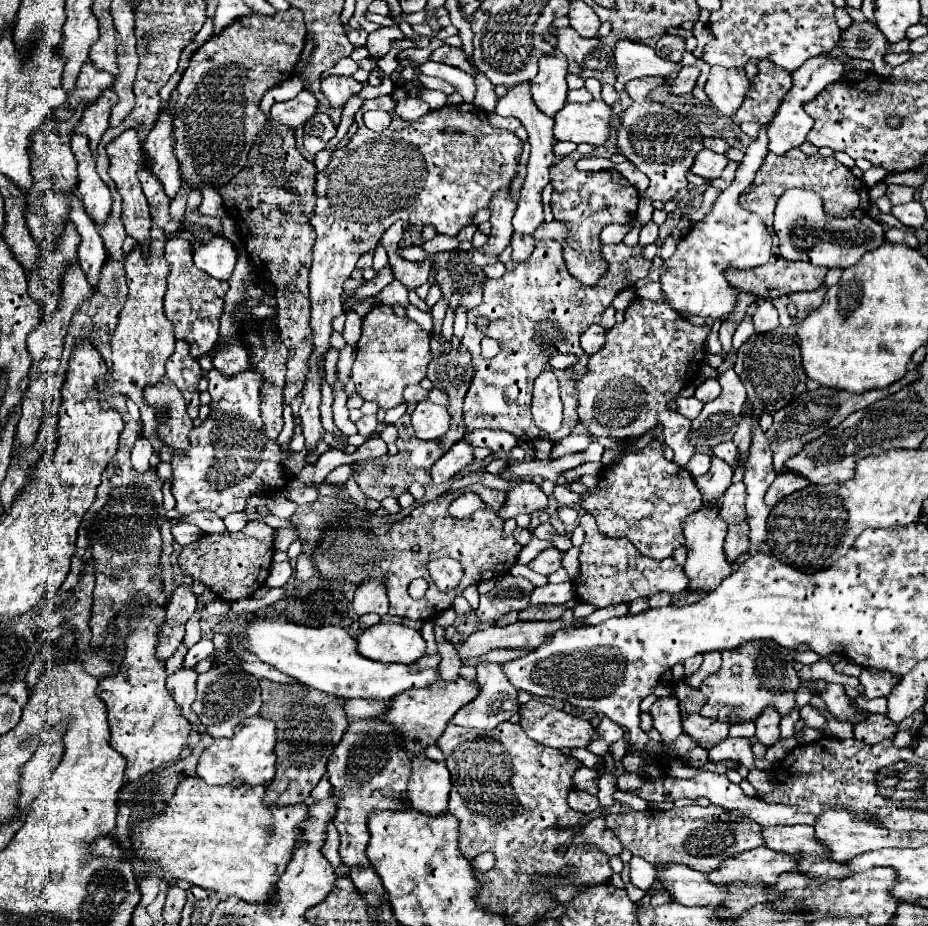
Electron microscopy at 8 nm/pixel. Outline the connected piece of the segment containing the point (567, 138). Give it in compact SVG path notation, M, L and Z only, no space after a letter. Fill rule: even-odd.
M593 100L587 104L565 104L563 110L555 114L553 134L563 142L587 142L593 146L605 144L609 138L611 108L603 100Z

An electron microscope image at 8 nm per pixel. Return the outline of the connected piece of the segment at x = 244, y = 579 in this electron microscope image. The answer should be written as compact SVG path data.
M261 520L249 522L241 532L203 534L197 542L185 546L179 554L179 566L183 574L201 580L221 600L251 598L259 590L267 576L273 558L273 528Z

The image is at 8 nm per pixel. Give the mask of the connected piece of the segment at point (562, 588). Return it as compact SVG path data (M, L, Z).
M571 582L563 584L545 584L533 590L531 604L565 604L575 596L575 588Z

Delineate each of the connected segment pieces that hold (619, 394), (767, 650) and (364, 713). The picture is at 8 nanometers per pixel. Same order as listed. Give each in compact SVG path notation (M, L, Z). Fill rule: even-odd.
M637 298L625 310L625 322L615 324L607 332L607 344L589 358L587 374L577 382L579 390L577 412L587 432L593 436L613 436L619 440L627 440L633 436L641 436L643 432L661 424L664 442L667 442L675 452L673 461L679 466L685 466L689 458L695 454L695 446L689 442L691 420L667 408L667 404L677 398L685 382L697 376L705 356L703 342L707 338L707 332L709 332L707 326L693 326L691 322L681 320L681 316L677 316L677 312L673 312L673 308L669 308L669 304L665 302L649 302Z
M751 640L735 650L721 652L721 656L721 670L707 676L701 684L701 692L707 694L707 704L701 708L703 716L747 722L755 720L767 706L775 706L781 716L795 708L795 690L801 680L793 670L793 650L773 644L773 640Z
M347 700L345 712L349 716L349 722L361 718L377 718L389 710L389 704L389 700Z

